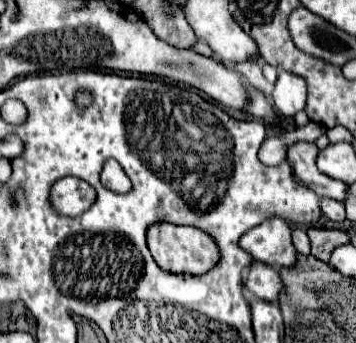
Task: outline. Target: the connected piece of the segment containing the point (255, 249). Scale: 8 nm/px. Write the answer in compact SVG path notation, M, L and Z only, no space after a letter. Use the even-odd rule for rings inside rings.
M271 217L247 231L239 245L257 261L277 267L291 267L295 263L295 247L291 243L291 229L285 219Z

